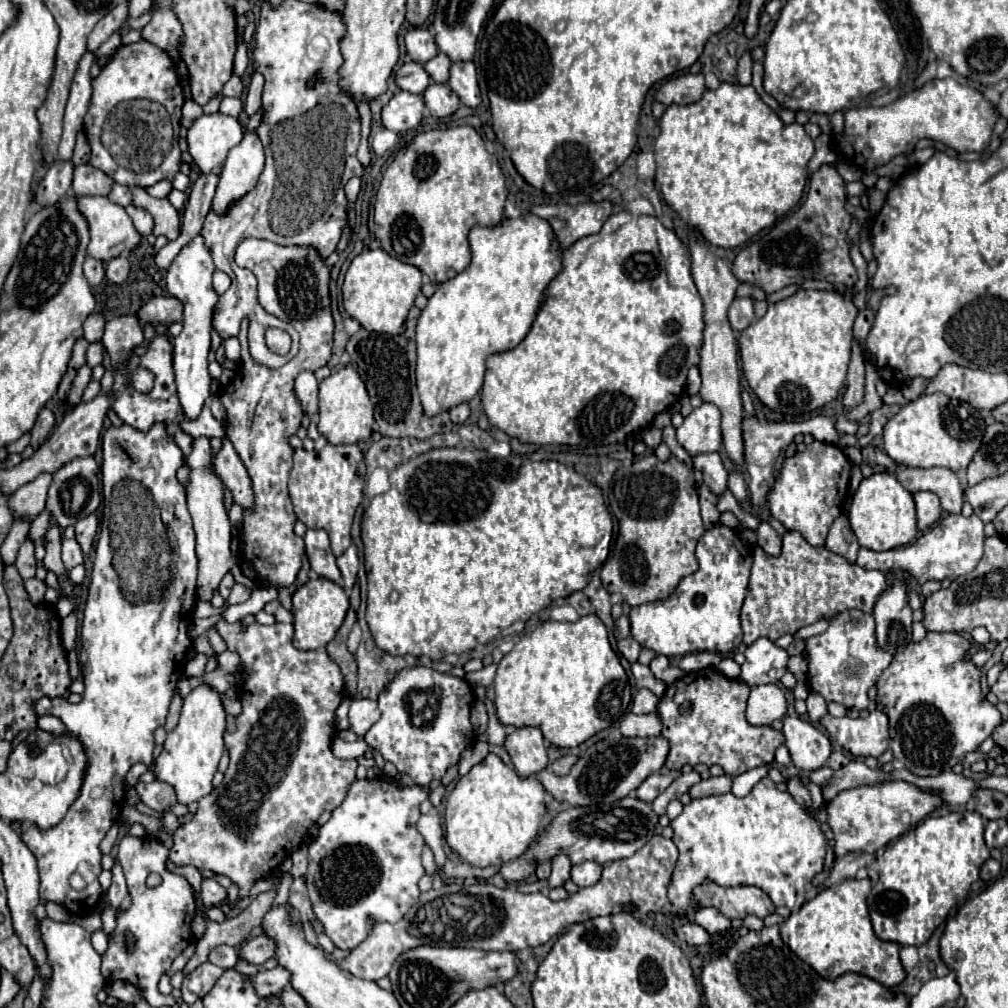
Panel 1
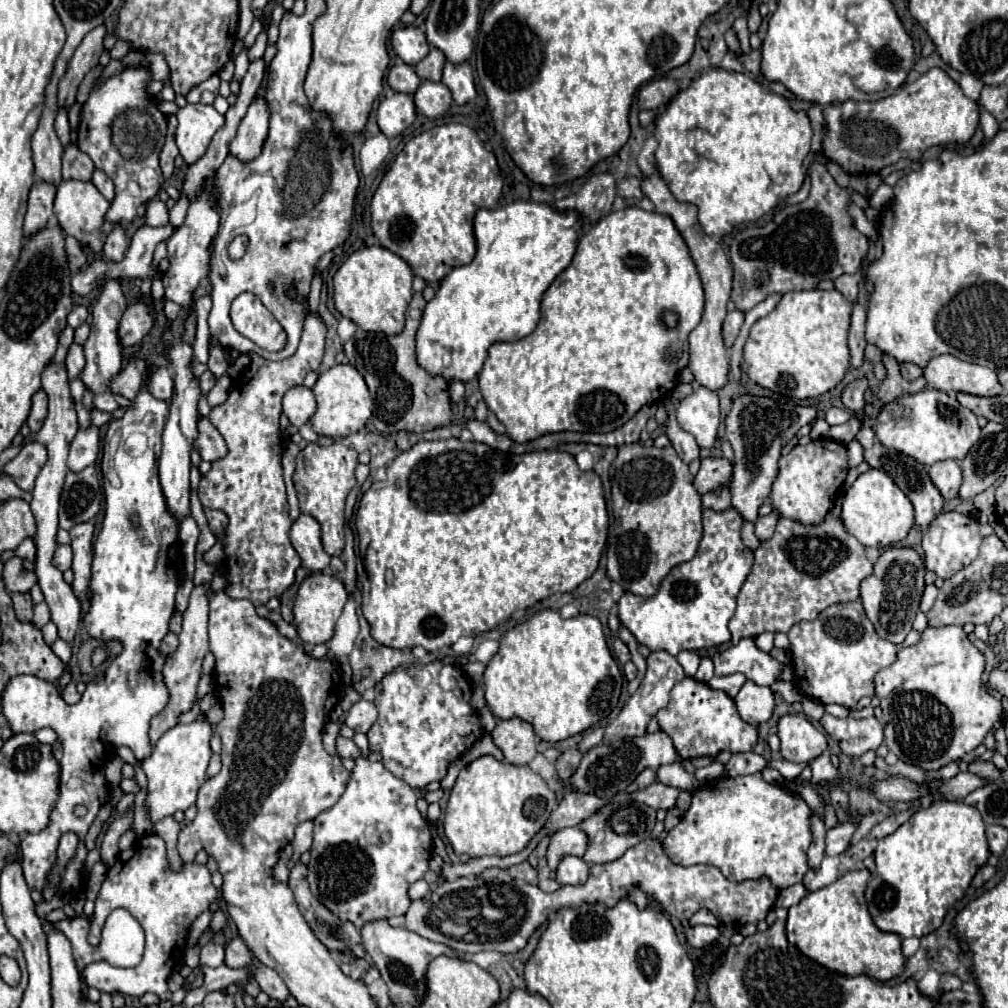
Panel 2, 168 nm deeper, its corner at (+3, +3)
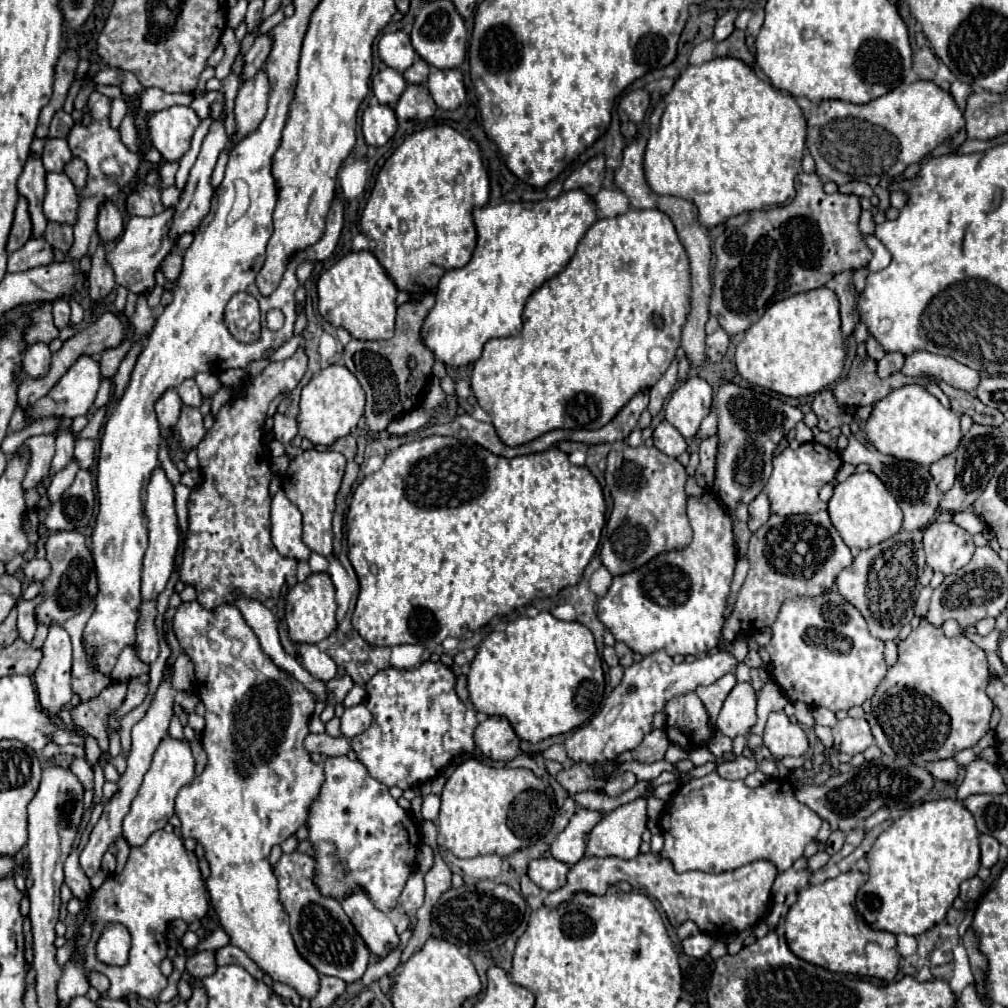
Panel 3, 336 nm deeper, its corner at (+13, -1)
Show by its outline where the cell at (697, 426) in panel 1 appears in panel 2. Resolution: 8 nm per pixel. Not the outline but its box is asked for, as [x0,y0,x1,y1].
[677,387,719,447]

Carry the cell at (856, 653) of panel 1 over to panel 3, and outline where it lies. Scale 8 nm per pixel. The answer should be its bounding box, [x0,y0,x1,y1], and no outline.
[765,591,887,713]

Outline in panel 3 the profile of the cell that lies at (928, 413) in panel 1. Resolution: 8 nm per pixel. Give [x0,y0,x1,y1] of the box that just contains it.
[865,385,963,465]

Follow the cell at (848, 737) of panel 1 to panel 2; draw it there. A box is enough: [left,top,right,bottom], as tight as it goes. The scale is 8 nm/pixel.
[821,715,884,755]

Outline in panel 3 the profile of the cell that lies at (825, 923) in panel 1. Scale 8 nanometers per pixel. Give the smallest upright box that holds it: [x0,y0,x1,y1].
[785,871,899,981]

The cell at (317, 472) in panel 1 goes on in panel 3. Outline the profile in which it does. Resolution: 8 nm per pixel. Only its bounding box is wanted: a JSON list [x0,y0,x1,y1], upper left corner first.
[281,451,347,557]

